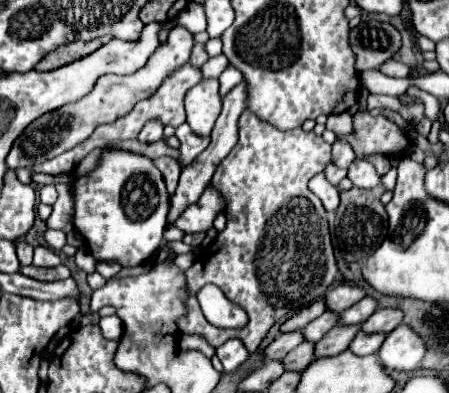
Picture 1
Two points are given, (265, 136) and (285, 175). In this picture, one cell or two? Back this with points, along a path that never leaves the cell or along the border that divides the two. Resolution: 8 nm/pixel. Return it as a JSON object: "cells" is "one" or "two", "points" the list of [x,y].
{"cells":"one","points":[[271,158]]}

